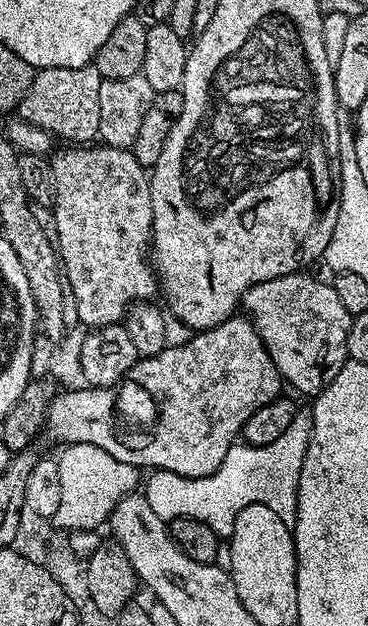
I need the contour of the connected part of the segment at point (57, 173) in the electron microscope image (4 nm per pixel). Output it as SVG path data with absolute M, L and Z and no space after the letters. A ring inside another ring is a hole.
M75 144L70 148L63 148L67 150L56 149L53 157L50 159L50 164L53 172L53 180L56 184L56 198L53 205L54 214L56 216L57 224L57 253L61 263L61 273L63 276L69 278L71 288L73 288L73 296L77 299L77 316L79 317L80 323L87 328L102 328L104 326L113 326L122 323L126 319L130 309L135 305L136 302L145 302L154 299L157 294L157 275L153 269L152 263L149 261L149 247L151 245L151 229L153 228L153 200L151 199L151 179L148 171L141 164L137 164L137 156L133 156L133 152L129 148L117 148L116 146L104 146L102 144Z

